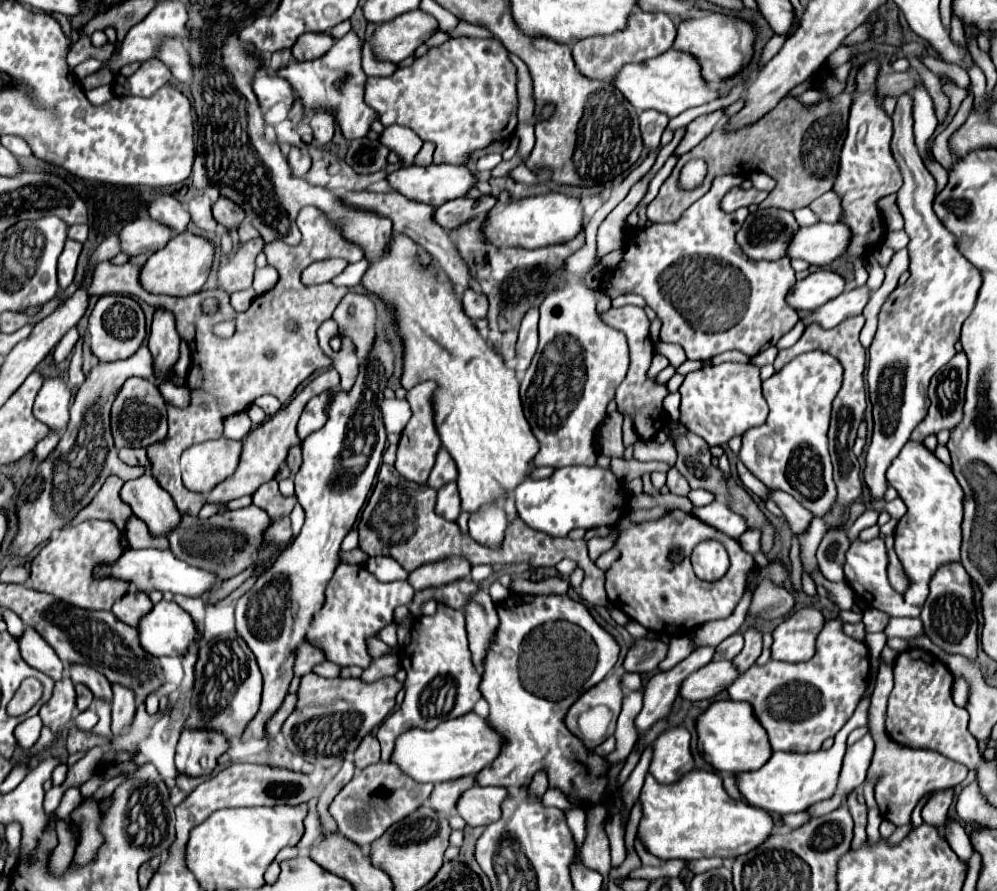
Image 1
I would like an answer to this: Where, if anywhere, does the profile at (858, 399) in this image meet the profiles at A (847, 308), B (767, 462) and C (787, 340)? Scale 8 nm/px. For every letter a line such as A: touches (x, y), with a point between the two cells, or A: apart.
A: touches (832, 327)
B: touches (830, 416)
C: touches (795, 342)

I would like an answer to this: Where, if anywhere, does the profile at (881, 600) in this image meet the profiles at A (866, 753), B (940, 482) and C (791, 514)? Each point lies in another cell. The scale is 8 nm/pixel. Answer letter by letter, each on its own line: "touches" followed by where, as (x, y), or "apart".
A: apart
B: touches (909, 602)
C: apart

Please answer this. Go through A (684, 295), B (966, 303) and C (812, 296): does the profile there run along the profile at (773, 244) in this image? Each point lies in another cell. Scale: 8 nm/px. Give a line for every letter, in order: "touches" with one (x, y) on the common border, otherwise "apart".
A: touches (743, 251)
B: apart
C: apart

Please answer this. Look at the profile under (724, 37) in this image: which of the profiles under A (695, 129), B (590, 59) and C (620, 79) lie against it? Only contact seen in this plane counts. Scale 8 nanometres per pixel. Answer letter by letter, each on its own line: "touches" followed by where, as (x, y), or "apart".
A: apart
B: touches (675, 36)
C: touches (699, 68)

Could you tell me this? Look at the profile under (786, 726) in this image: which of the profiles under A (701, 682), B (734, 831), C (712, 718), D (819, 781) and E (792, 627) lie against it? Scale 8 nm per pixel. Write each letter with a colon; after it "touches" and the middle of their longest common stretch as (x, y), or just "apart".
A: touches (733, 681)
B: apart
C: touches (757, 720)
D: touches (796, 751)
E: touches (805, 660)

